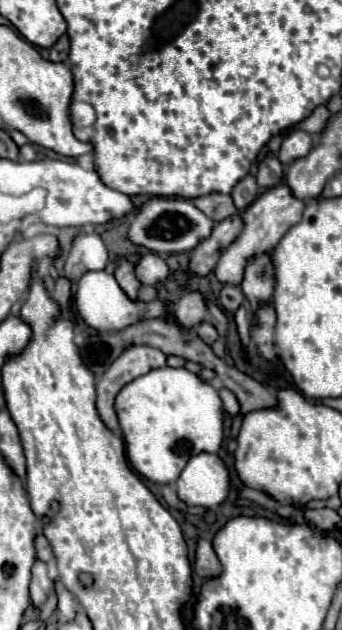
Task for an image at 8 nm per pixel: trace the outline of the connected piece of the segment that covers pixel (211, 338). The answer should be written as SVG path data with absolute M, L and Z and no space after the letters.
M209 322L199 324L199 326L197 326L197 334L199 334L199 338L201 338L205 344L209 344L209 346L219 338L219 334L217 334L215 326L213 326L213 324L209 324Z

